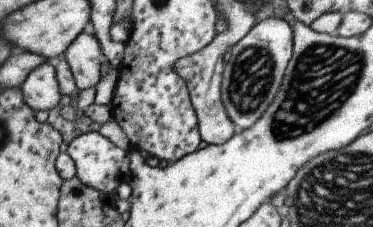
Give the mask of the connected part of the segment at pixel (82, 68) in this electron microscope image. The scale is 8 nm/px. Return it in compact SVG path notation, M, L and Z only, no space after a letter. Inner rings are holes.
M89 29L80 32L63 51L63 55L75 86L82 91L95 87L101 76L99 65L102 54L92 32Z

